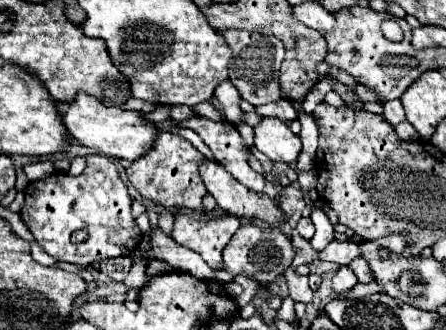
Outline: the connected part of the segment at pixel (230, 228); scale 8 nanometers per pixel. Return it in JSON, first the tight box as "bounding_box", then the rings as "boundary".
{"bounding_box":[172,215,238,269],"boundary":[[[176,215],[172,239],[192,251],[198,251],[212,269],[222,269],[222,249],[238,227],[238,217],[232,215],[214,221],[198,221],[188,215]]]}

